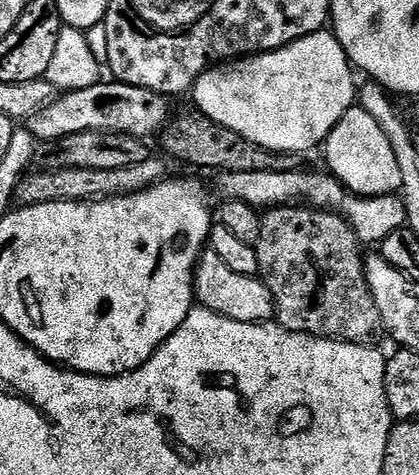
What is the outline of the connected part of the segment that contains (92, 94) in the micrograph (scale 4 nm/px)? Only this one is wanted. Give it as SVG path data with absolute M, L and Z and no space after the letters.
M101 81L83 93L69 91L54 98L47 107L26 120L26 130L32 134L33 139L49 145L86 132L102 132L112 137L126 135L144 141L156 133L158 135L165 128L168 103L165 96L145 87L119 81Z

